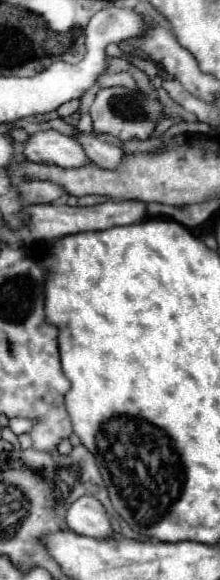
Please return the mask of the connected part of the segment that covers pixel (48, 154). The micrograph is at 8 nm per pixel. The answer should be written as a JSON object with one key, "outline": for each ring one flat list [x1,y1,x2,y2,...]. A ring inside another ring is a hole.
{"outline":[[55,130,31,134,25,142,25,156,37,164,53,164,59,168,81,168,91,164,83,146]]}

